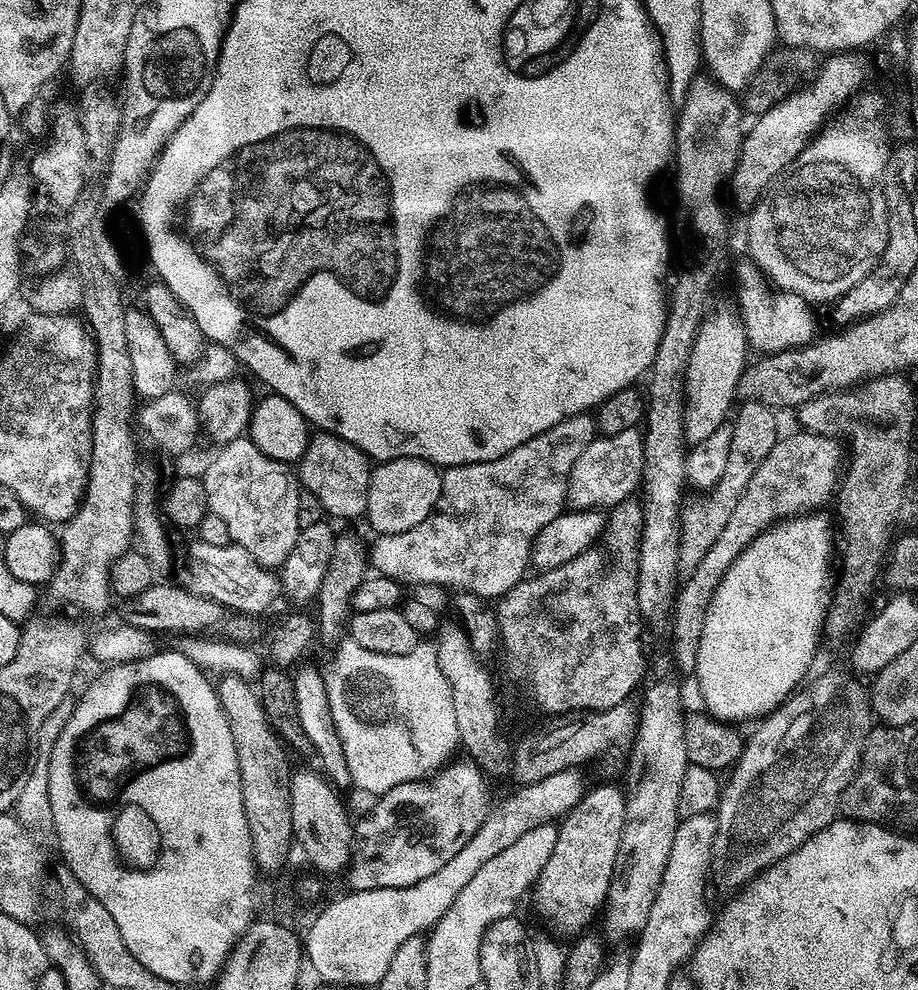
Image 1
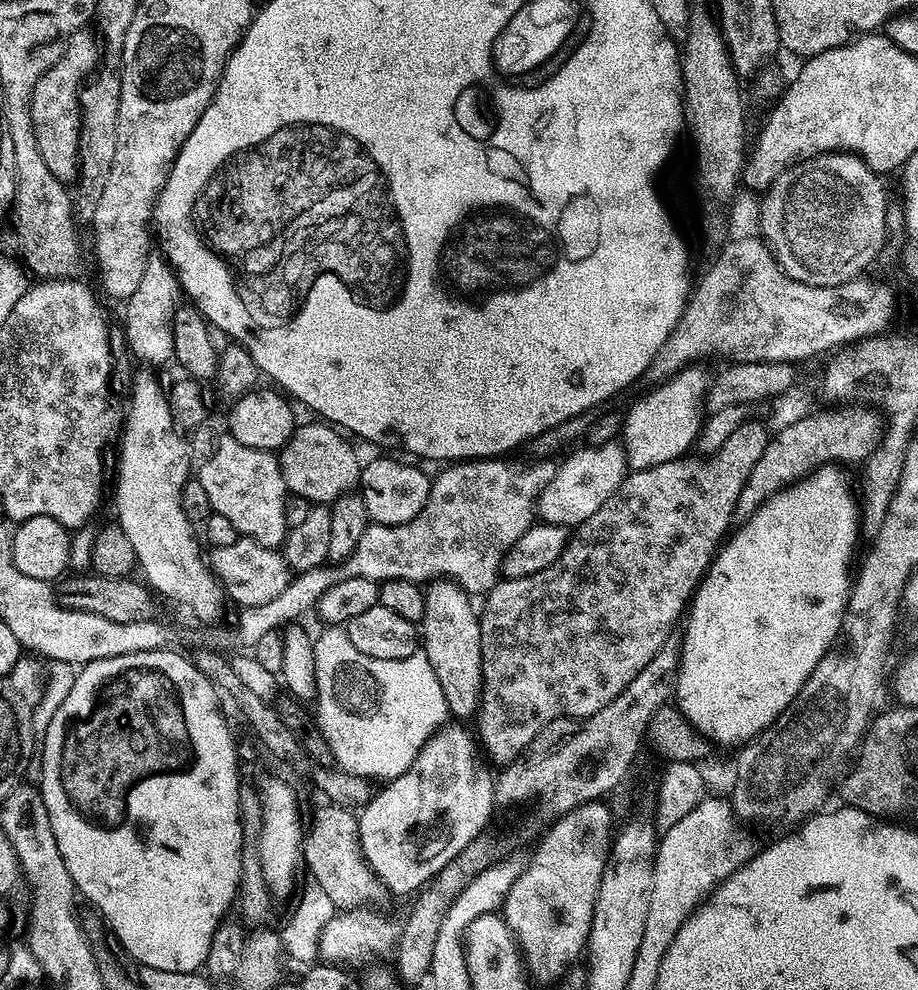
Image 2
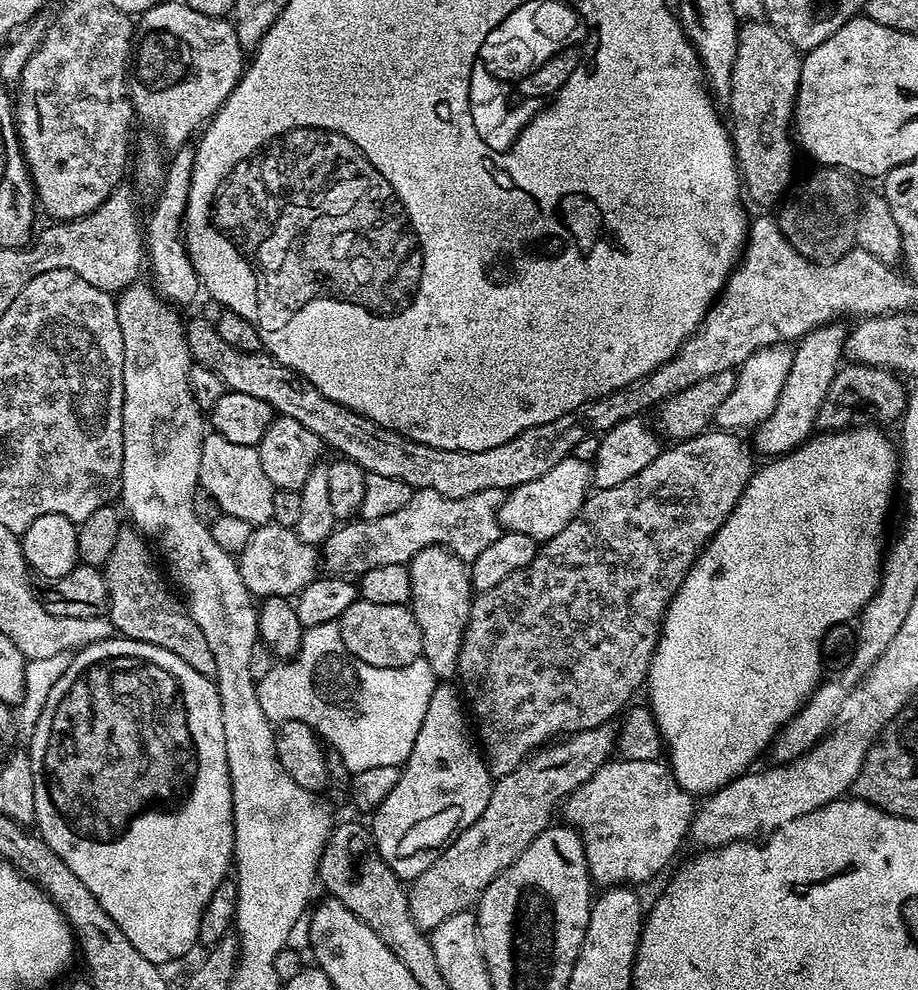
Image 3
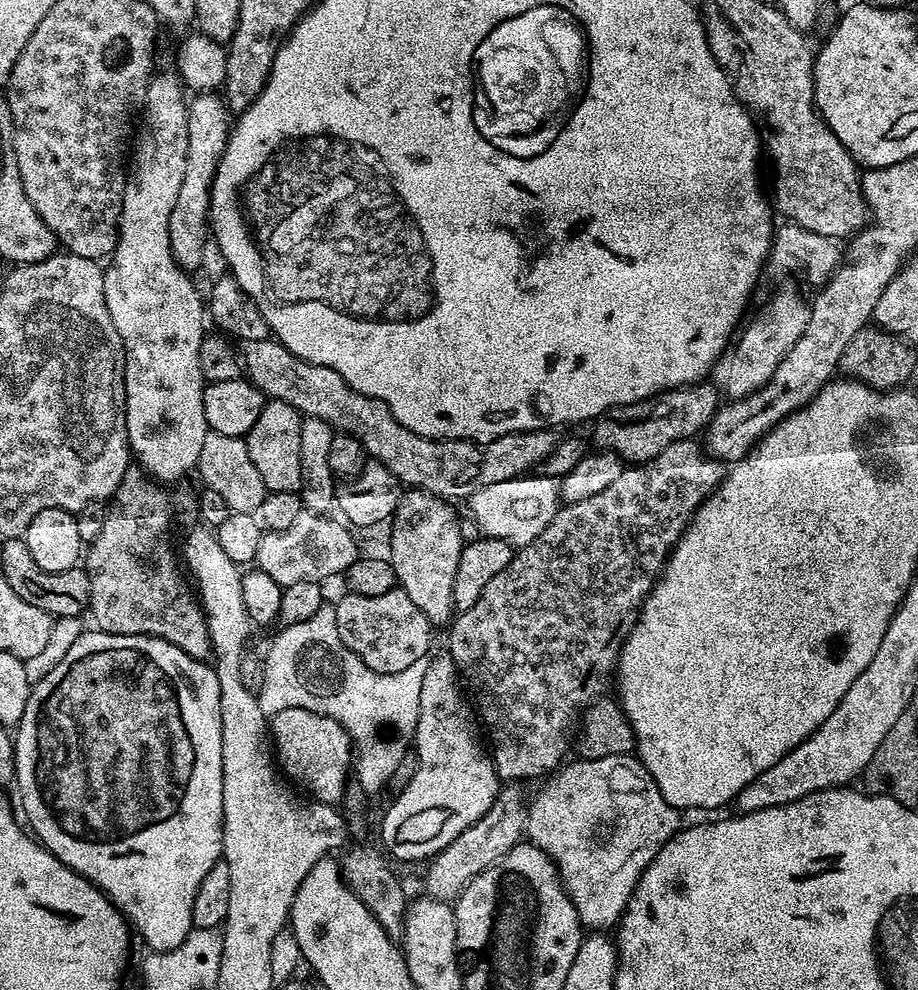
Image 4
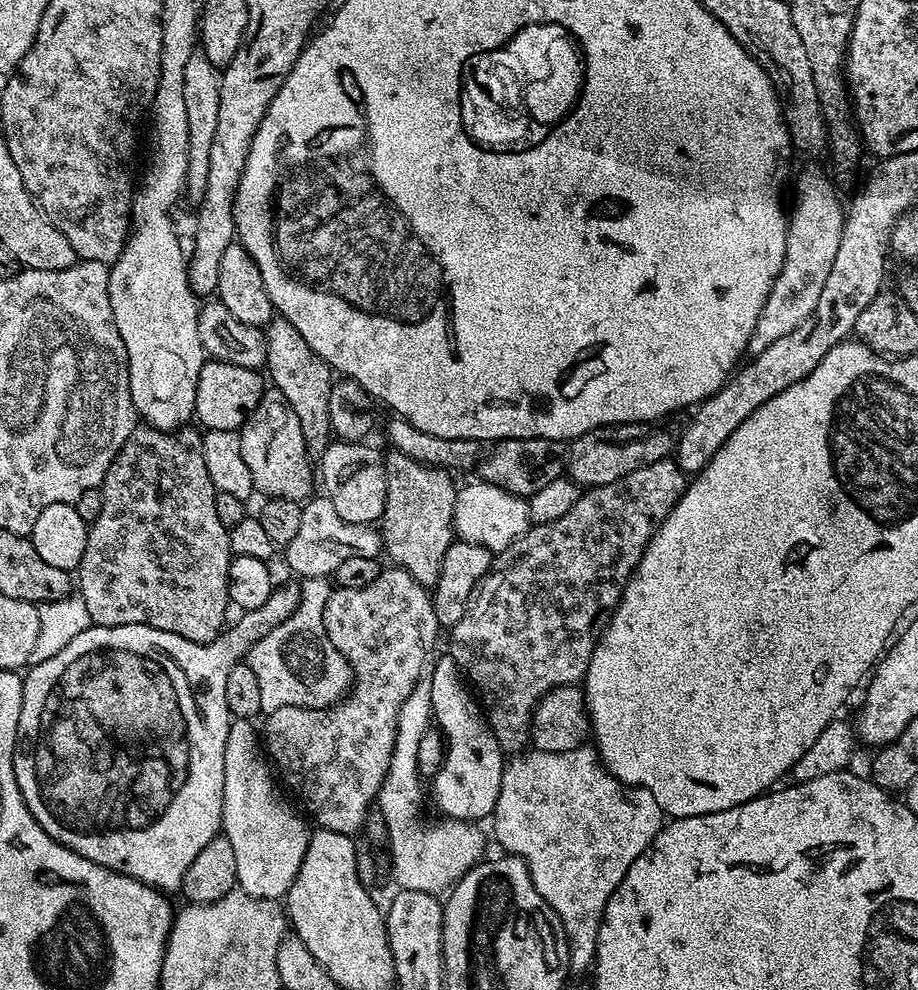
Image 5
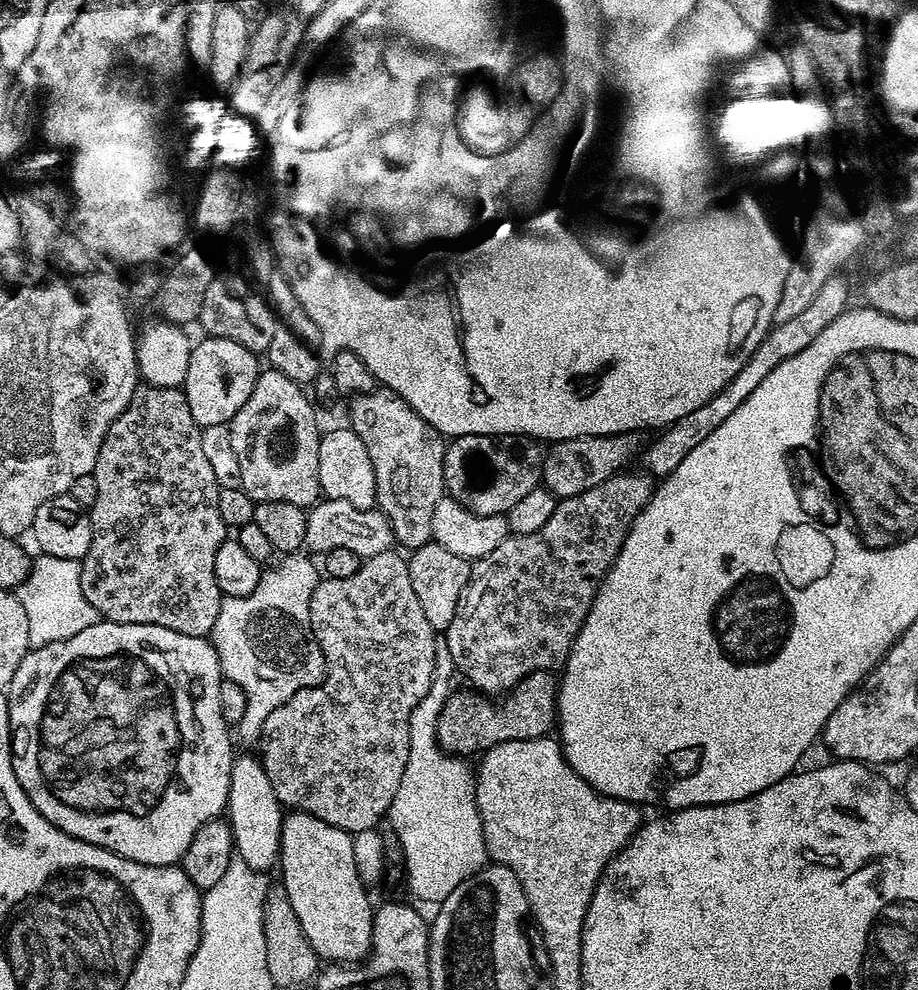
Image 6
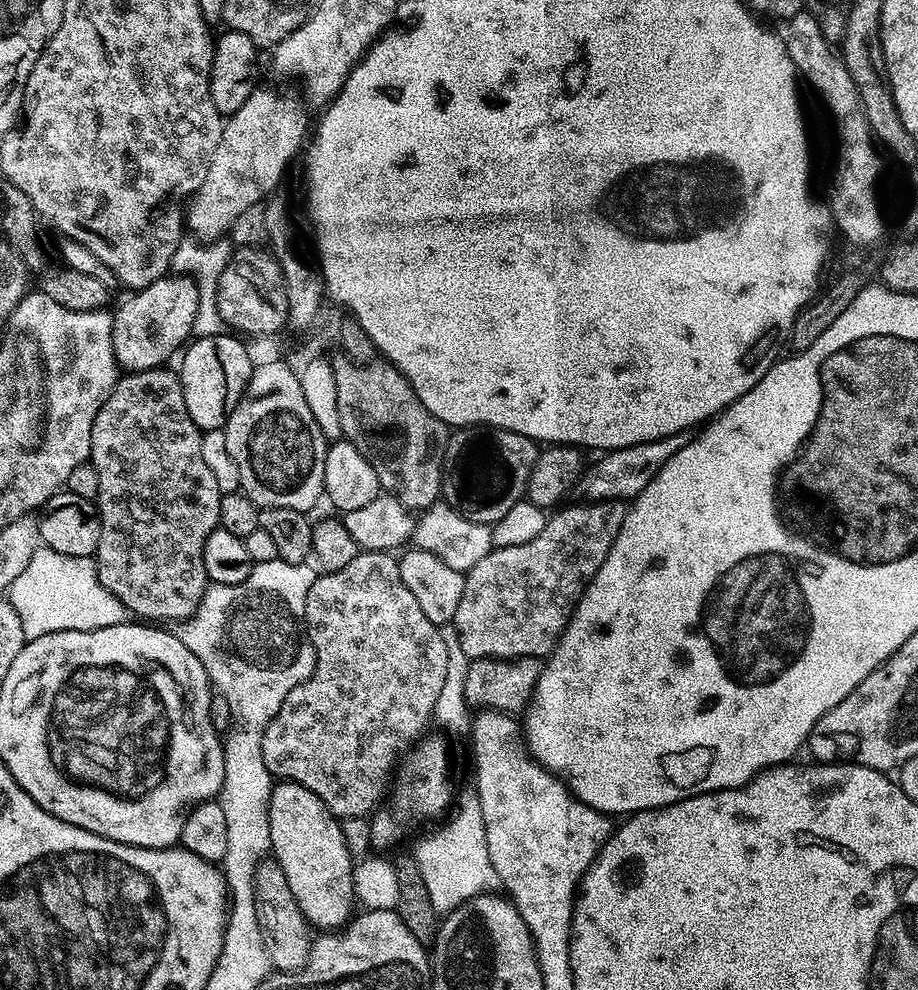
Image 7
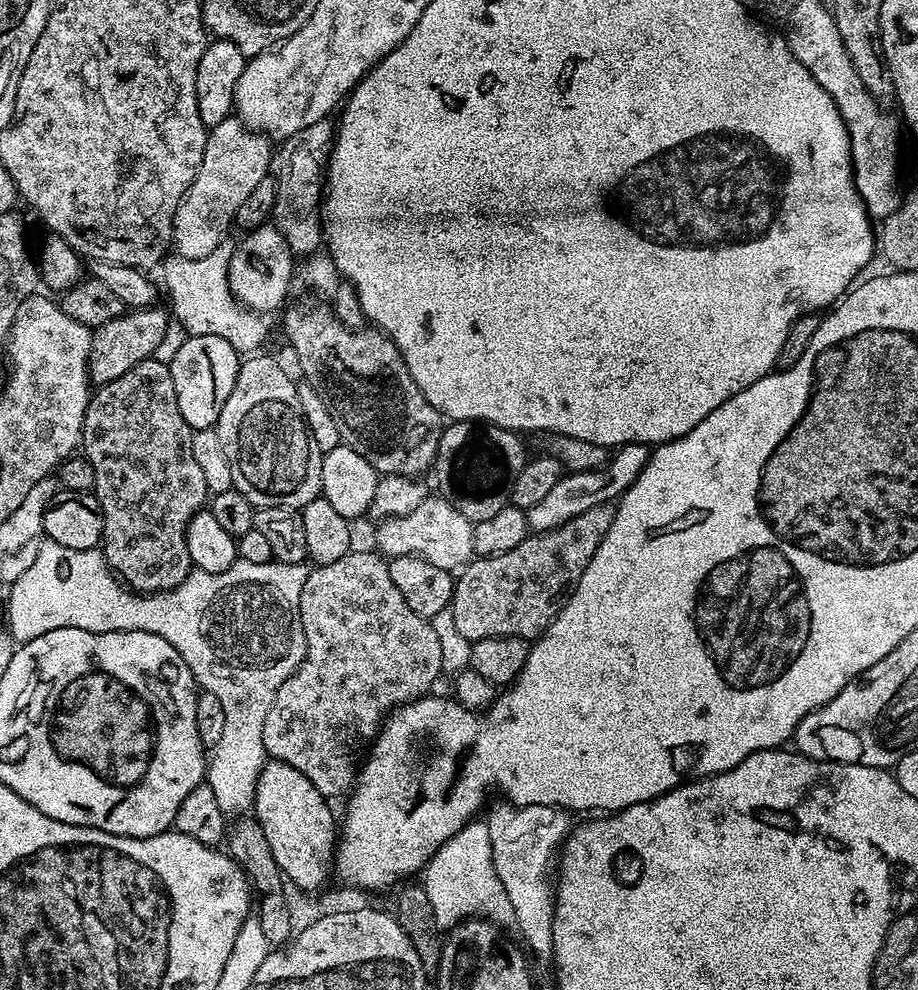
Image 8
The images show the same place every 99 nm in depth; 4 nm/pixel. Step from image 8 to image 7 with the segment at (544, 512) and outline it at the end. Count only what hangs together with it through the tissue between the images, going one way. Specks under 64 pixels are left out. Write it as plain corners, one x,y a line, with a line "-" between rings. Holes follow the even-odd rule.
679,432
666,438
658,438
654,442
642,442
634,446
605,451
601,455
604,457
594,461
593,464
591,461
584,475
580,477
578,488
579,491
584,491
583,499
588,502
598,500
631,502
635,500
638,494
642,494
642,490
646,490
646,486
650,486
658,470
662,470
662,466
666,466
666,462
670,462
670,458
674,458
674,454
678,454
678,450
682,450
682,446
686,446
689,439
688,432

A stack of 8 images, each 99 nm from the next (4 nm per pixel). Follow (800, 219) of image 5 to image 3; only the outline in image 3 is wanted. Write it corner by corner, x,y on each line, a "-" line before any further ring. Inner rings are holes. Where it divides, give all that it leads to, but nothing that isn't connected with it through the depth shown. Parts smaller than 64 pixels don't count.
774,344
770,348
760,348
746,362
739,365
736,372
736,385
730,390
726,402
718,406
715,427
720,430
753,429
769,416
778,402
778,394
782,394
782,386
786,386
786,374
790,374
793,349
788,344

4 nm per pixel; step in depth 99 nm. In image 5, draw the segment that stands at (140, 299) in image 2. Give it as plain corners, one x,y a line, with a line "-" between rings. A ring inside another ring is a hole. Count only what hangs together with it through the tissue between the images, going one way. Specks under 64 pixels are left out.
197,50
186,58
186,66
182,70
182,99
186,101
186,130
188,131
188,165
184,179
183,195
188,196
192,206
199,205
202,194
206,194
206,174
210,174
210,146
214,142
214,130
218,126
218,94
222,94
221,69
206,58
202,50

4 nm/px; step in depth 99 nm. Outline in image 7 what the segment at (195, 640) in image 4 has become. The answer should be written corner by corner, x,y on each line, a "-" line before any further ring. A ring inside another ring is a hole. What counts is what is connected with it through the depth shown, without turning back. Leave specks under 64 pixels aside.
168,366
148,369
145,372
128,372
121,375
116,381
116,386
110,398
106,398
106,402
102,406
102,410
98,410
98,418
94,418
94,430
90,434
90,450
92,451
90,463
94,466
94,470
98,470
98,494
96,495
95,503
98,505
100,513
100,533
98,534
98,546
94,553
96,561
96,574
100,579
100,584
110,592
122,604
129,613
133,612
133,617
139,618
144,622
164,622
160,620
176,620
175,622
187,621
196,612
204,597
204,591
210,586
208,575
206,574
206,566
204,565
204,547
206,546
206,538
210,538
210,534
218,527
220,522
220,491
218,490
218,482
214,479
214,474
206,466
206,462
202,458
202,430
190,418
190,410
186,410
186,398
182,394
182,382
179,375
175,371
172,372

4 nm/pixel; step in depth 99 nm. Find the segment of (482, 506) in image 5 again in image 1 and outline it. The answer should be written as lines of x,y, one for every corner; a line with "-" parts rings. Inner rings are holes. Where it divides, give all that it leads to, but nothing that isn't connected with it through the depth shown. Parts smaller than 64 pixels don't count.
636,428
622,430
622,434
614,434
613,436
600,436
589,442
586,450
582,450
578,462
574,462
574,466
570,470
568,475
568,493
566,495
567,503
576,510
611,509
612,505
621,504
623,500
629,499
635,493
632,492
635,488
637,491
641,487
643,475
644,437

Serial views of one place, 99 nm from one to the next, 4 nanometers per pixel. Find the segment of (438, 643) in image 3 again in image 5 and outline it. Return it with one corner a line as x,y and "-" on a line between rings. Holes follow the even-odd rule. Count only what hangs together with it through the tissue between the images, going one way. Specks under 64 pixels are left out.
392,450
387,453
386,506
378,521
383,551
393,565
406,570
420,584
435,585
446,550
454,542
452,514
457,481
443,468
420,464
406,454

